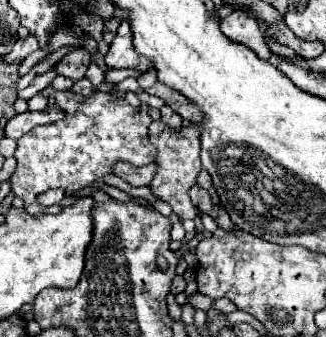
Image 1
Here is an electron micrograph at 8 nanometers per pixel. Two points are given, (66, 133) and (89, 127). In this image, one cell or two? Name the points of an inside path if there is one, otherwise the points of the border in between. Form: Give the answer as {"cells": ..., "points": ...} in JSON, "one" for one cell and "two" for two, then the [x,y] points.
{"cells":"one","points":[[78,128]]}

